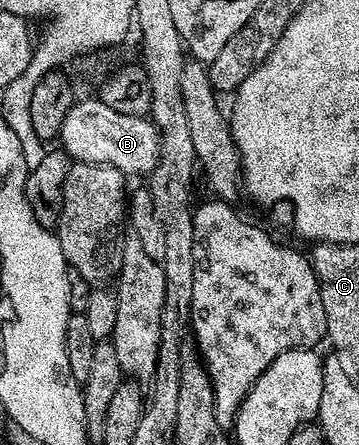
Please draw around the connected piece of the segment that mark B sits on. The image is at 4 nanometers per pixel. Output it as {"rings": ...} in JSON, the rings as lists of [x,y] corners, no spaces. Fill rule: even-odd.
{"rings":[[[98,97],[73,102],[66,121],[62,121],[58,143],[75,162],[110,165],[126,177],[151,175],[160,159],[160,132],[151,118],[126,117]]]}

